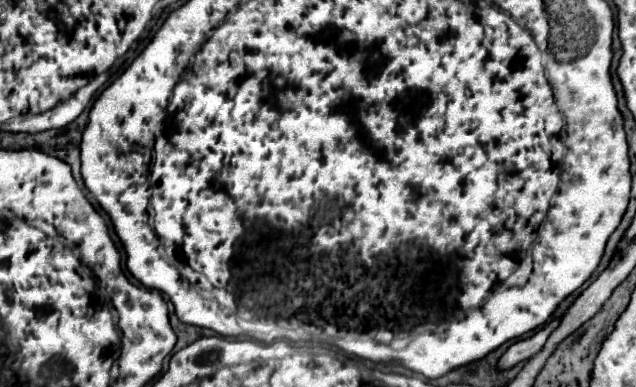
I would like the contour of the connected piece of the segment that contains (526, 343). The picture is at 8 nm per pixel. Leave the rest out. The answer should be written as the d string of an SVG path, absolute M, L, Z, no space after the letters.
M554 320L554 322L550 322L544 330L536 332L534 336L530 336L530 338L526 338L526 340L518 340L516 344L512 344L512 346L502 354L502 358L498 360L498 370L510 370L510 368L514 368L518 362L532 358L532 356L544 346L548 334L550 334L558 324L560 324L560 320Z

